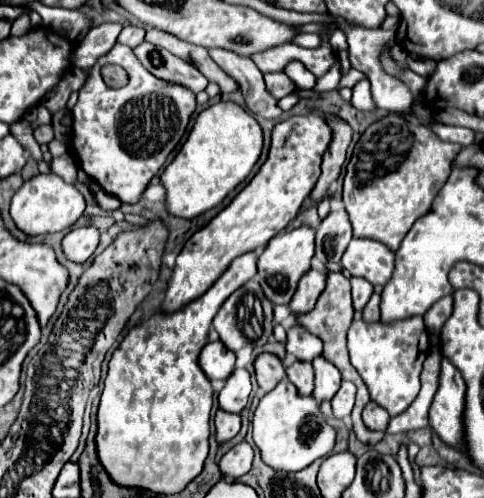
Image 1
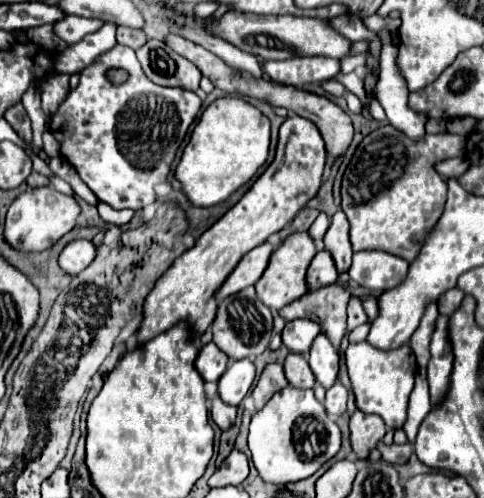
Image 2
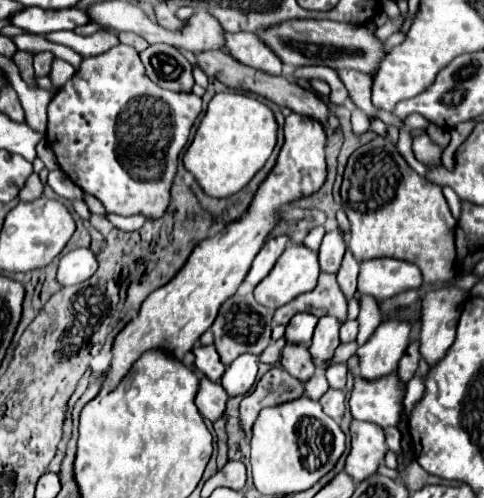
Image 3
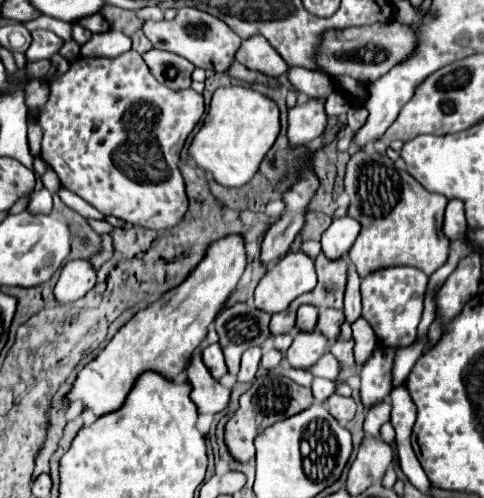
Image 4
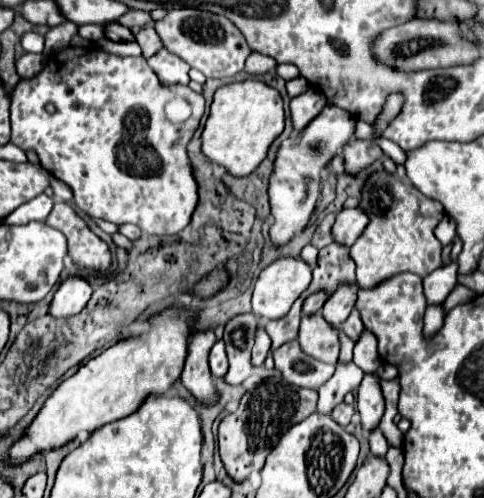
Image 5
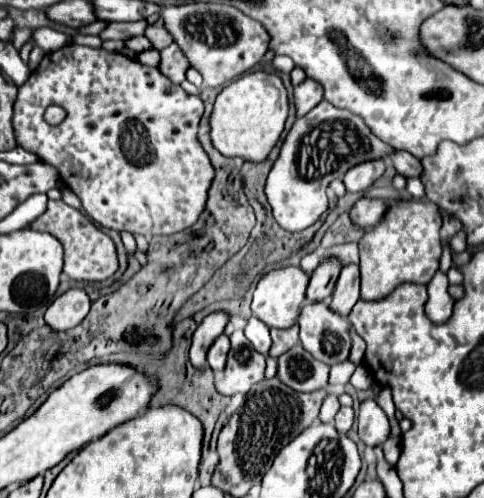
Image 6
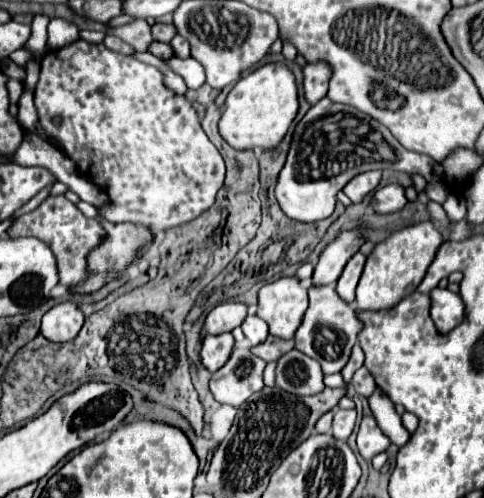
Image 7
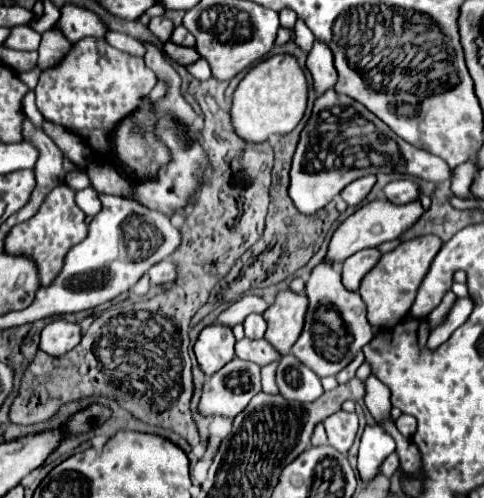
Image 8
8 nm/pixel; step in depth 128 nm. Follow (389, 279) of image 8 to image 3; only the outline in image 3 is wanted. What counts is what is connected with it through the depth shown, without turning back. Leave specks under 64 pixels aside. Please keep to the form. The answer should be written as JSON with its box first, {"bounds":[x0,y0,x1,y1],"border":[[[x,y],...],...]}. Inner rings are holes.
{"bounds":[342,138,456,284],"border":[[[376,138],[360,146],[348,160],[344,182],[342,182],[342,208],[350,220],[350,240],[348,248],[358,262],[372,258],[396,258],[416,264],[422,270],[424,284],[442,284],[456,276],[456,248],[454,248],[454,228],[456,220],[450,214],[442,188],[428,184],[418,176],[394,150],[394,144],[388,138]]]}

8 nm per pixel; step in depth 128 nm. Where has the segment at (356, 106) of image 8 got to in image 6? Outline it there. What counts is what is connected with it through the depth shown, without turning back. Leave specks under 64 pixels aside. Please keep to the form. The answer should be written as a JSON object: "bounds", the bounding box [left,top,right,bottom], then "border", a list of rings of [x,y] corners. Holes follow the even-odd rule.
{"bounds":[266,100,394,232],"border":[[[322,100],[306,116],[294,122],[282,144],[280,156],[268,174],[266,196],[272,206],[274,218],[282,228],[290,232],[300,232],[312,226],[328,210],[326,188],[334,178],[344,176],[356,164],[386,158],[392,152],[394,148],[374,136],[358,114],[340,110]],[[338,144],[344,146],[344,150],[338,150]],[[338,152],[346,152],[346,156]]]}

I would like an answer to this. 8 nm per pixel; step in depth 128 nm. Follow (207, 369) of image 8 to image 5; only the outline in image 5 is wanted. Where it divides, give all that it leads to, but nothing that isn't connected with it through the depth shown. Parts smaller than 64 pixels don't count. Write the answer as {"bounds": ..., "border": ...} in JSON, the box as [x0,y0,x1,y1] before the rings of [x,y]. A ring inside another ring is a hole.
{"bounds":[210,340,228,376],"border":[[[218,340],[212,350],[210,350],[210,370],[214,376],[224,376],[228,370],[228,360],[226,360],[226,350],[224,350],[224,342]]]}

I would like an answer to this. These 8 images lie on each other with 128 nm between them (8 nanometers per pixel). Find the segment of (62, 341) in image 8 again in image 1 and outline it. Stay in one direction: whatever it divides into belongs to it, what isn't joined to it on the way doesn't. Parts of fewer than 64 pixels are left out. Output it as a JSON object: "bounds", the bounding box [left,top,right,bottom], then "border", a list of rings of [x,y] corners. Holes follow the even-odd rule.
{"bounds":[62,226,100,264],"border":[[[84,226],[84,228],[76,228],[68,232],[62,240],[64,256],[76,264],[86,262],[98,246],[98,236],[100,232],[94,226]]]}

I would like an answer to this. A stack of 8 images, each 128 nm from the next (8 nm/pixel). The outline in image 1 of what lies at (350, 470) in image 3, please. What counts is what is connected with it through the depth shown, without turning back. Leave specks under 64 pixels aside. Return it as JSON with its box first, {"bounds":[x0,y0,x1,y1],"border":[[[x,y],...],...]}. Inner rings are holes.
{"bounds":[362,402,390,432],"border":[[[368,402],[362,412],[362,420],[368,430],[382,430],[384,432],[390,416],[388,416],[388,412],[384,412],[384,408],[376,408],[376,404]]]}

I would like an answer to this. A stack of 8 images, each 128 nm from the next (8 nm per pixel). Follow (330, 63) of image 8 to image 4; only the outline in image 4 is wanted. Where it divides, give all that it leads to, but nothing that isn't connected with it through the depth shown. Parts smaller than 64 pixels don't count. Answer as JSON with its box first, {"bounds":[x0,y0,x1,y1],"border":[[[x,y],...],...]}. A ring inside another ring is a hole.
{"bounds":[288,98,326,146],"border":[[[308,98],[288,108],[288,138],[292,146],[304,146],[320,138],[326,124],[324,100],[320,98]]]}

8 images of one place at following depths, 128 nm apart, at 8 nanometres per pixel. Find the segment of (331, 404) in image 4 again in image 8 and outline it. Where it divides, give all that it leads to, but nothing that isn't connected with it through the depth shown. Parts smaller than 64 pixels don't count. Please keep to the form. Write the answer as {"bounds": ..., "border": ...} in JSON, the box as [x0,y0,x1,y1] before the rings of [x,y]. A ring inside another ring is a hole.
{"bounds":[324,410,358,454],"border":[[[340,410],[324,420],[324,428],[328,434],[328,444],[346,454],[358,434],[358,416]]]}

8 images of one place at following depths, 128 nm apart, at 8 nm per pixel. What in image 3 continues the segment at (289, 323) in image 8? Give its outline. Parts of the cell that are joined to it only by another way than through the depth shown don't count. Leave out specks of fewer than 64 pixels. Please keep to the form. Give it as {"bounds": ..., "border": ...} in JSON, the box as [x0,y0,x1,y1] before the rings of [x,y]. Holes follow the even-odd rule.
{"bounds":[254,246,320,310],"border":[[[288,246],[272,272],[256,286],[254,298],[262,306],[276,310],[296,296],[316,288],[318,272],[320,264],[316,252],[306,246]]]}

